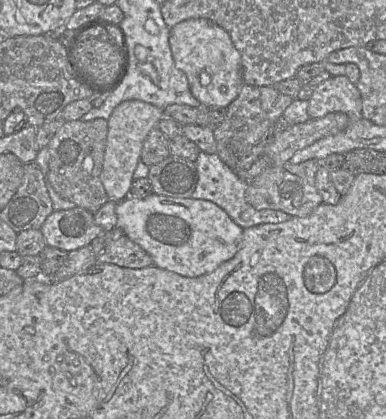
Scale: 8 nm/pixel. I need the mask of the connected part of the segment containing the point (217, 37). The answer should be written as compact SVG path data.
M204 18L188 19L170 28L169 44L175 66L187 76L190 91L202 108L227 107L238 96L244 84L241 54L226 30Z

